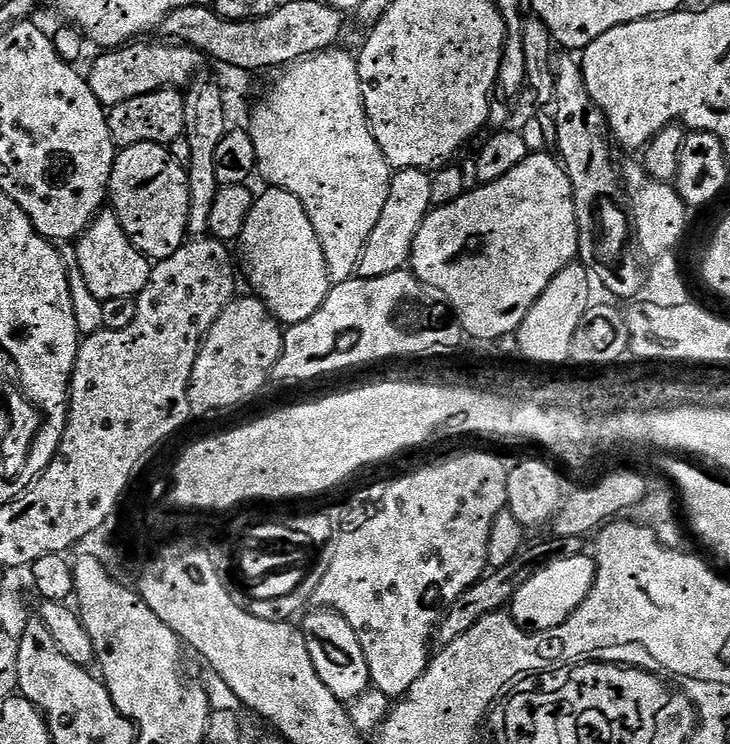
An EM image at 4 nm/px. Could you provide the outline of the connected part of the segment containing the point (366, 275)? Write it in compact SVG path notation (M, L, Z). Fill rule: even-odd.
M401 168L393 171L390 194L386 194L386 206L382 206L378 226L374 226L360 259L359 279L382 278L409 267L418 230L422 230L422 222L426 222L434 207L430 194L431 185L432 176L425 169Z

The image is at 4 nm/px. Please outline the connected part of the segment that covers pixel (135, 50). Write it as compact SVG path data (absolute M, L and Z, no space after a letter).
M133 42L123 48L101 51L92 69L87 69L86 79L90 90L94 90L94 98L98 98L105 109L111 110L115 104L150 94L154 90L183 89L201 75L200 67L206 64L205 57L194 48L175 42L144 43L148 42Z

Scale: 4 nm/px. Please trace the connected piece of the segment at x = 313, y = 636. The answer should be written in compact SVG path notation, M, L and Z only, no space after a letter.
M317 607L315 611L309 611L303 617L304 624L302 623L306 650L310 650L310 662L314 662L318 678L322 678L326 690L330 690L334 698L345 702L357 700L363 692L368 691L372 683L370 666L366 666L366 654L362 654L360 633L356 632L354 626L350 626L350 622L346 622L346 618L342 618L342 614L338 614L333 608Z

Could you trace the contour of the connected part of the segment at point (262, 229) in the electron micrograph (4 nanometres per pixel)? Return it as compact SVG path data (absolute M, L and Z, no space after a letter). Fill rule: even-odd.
M269 187L257 197L238 241L240 268L248 276L251 291L272 310L283 325L312 317L329 296L331 280L313 223L302 202L281 188Z

